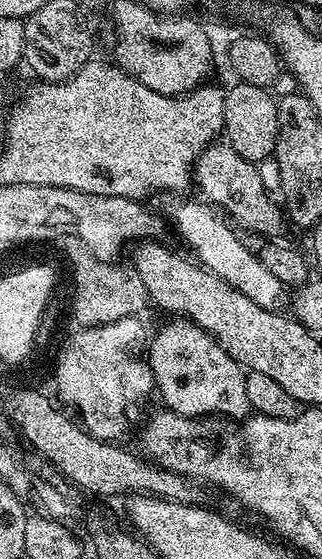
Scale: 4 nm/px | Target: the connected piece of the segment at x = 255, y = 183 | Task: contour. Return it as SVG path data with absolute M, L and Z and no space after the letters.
M215 142L201 152L193 166L193 179L195 188L202 192L200 195L214 205L219 202L231 204L233 196L234 205L239 206L244 200L250 201L250 229L262 232L265 238L273 238L281 228L281 216L283 220L283 208L268 196L265 182L258 170L260 168L254 161L245 160L228 142Z

